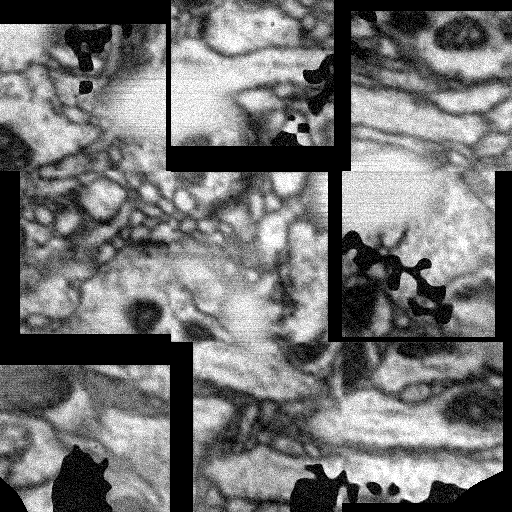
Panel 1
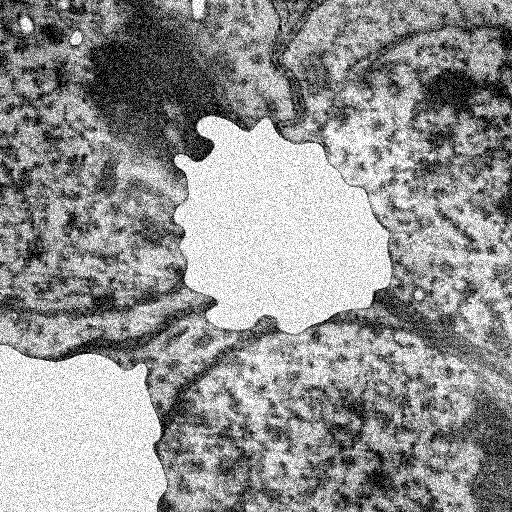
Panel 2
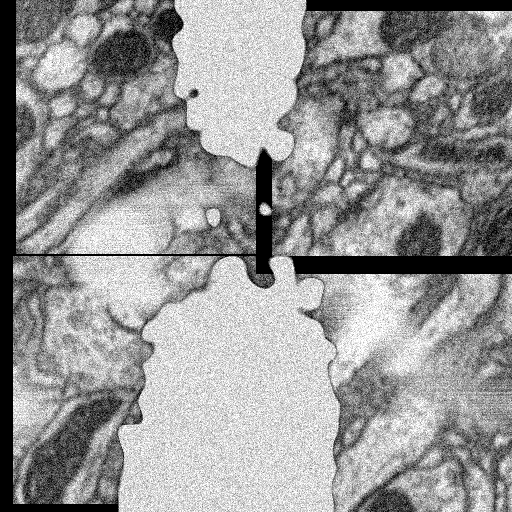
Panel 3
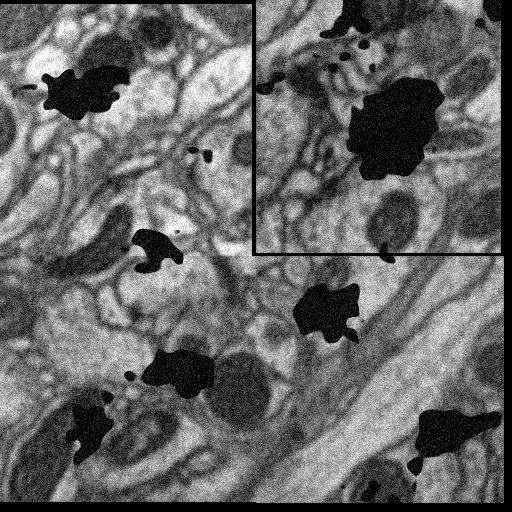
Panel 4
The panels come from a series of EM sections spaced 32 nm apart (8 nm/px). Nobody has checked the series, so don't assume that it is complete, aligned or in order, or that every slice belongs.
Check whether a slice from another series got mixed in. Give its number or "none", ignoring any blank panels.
2

